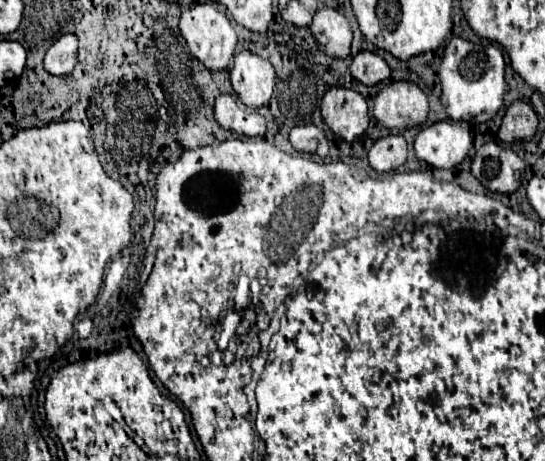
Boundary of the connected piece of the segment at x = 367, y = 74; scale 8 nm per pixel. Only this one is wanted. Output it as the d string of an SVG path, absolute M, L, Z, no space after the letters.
M363 50L353 58L351 74L355 80L359 80L367 86L373 86L373 84L389 78L389 66L379 54Z

